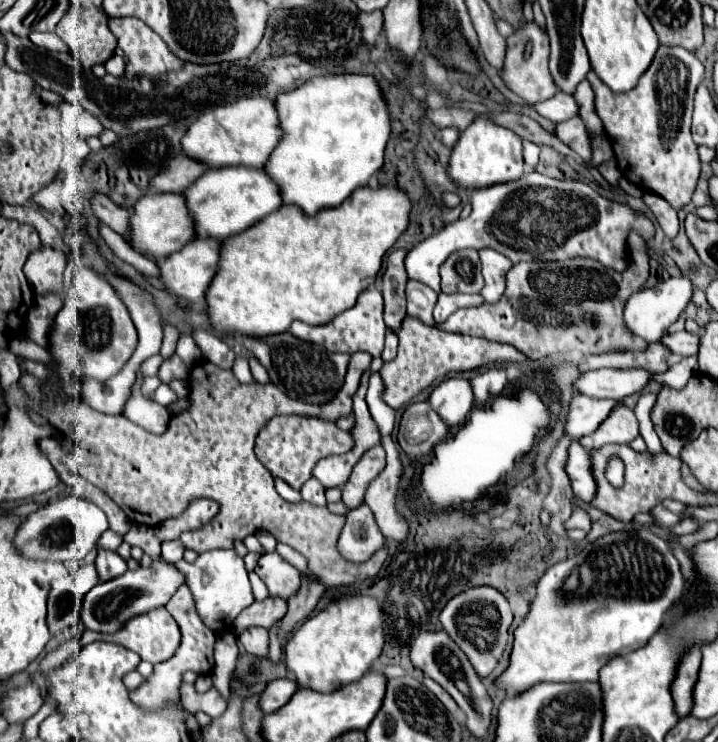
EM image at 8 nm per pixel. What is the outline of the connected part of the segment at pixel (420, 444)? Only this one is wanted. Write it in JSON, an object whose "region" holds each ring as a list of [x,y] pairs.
{"region":[[[423,401],[411,403],[401,419],[399,425],[399,447],[409,455],[425,455],[429,453],[435,443],[443,441],[447,435],[447,425],[439,419],[439,415]]]}

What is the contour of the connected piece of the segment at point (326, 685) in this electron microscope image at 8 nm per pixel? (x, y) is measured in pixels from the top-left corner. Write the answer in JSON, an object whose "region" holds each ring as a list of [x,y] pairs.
{"region":[[[355,595],[355,597],[343,597],[335,603],[331,603],[327,609],[321,609],[317,615],[305,619],[293,633],[293,637],[285,645],[285,665],[295,675],[295,681],[299,687],[309,687],[317,693],[333,693],[357,679],[361,679],[373,665],[373,661],[379,657],[383,649],[385,637],[383,637],[383,619],[379,603],[373,597]]]}

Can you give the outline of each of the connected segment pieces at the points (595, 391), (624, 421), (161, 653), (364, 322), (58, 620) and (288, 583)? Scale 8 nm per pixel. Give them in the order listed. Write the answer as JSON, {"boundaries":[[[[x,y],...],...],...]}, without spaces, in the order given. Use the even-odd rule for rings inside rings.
{"boundaries":[[[[597,369],[583,373],[573,383],[573,391],[577,395],[611,397],[621,401],[623,397],[641,391],[649,377],[651,373],[643,369]]],[[[619,403],[611,411],[611,417],[599,425],[599,429],[587,437],[581,437],[579,443],[585,449],[591,447],[603,447],[607,443],[631,443],[639,435],[639,423],[633,415],[633,411],[625,405]]],[[[159,607],[159,609],[153,609],[145,615],[139,615],[139,617],[133,617],[131,621],[125,623],[125,627],[121,631],[117,631],[115,635],[101,635],[101,633],[95,633],[95,631],[85,631],[81,635],[81,639],[75,639],[71,643],[67,643],[67,653],[77,653],[83,645],[87,643],[93,643],[93,641],[111,641],[111,643],[119,643],[131,651],[135,651],[143,661],[149,661],[149,663],[161,663],[161,661],[167,661],[169,657],[175,655],[177,651],[177,645],[181,643],[181,631],[179,631],[179,625],[173,621],[171,613],[167,613],[165,607]]],[[[363,291],[357,303],[343,311],[339,317],[329,321],[327,325],[305,325],[301,321],[293,321],[291,333],[303,341],[311,341],[323,345],[329,351],[337,353],[355,353],[355,351],[369,351],[373,357],[379,357],[385,345],[385,323],[383,323],[383,297],[379,291]]],[[[95,563],[83,565],[77,571],[55,579],[51,583],[49,601],[47,601],[47,621],[51,633],[65,631],[79,621],[79,609],[83,597],[91,587],[99,583],[99,575],[95,573]]],[[[277,551],[261,555],[255,573],[265,581],[271,597],[289,599],[299,589],[299,571],[291,563],[283,561]]]]}

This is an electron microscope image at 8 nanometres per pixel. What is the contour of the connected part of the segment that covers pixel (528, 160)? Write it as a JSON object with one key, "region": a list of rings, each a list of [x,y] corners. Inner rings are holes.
{"region":[[[525,141],[525,167],[527,167],[527,171],[535,169],[537,161],[539,161],[539,145]]]}

